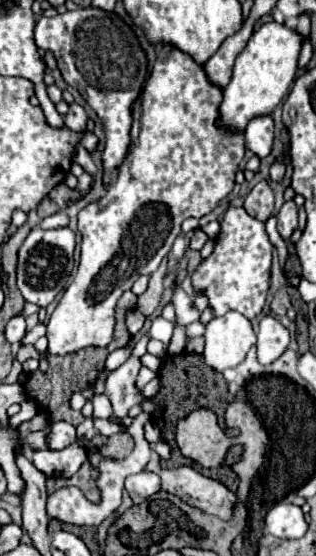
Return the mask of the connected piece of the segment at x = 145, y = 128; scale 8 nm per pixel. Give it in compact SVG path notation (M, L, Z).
M165 43L165 45L161 47L161 51L157 53L157 61L155 61L155 65L153 65L153 69L151 69L151 75L149 75L149 79L147 79L147 83L145 83L145 89L143 89L141 97L135 101L135 105L133 105L131 147L129 147L129 153L127 153L123 165L119 167L119 173L117 173L117 177L115 177L115 185L111 185L111 189L105 193L105 197L101 197L99 201L87 205L87 207L79 213L79 231L81 231L81 235L83 235L83 243L81 243L81 263L79 263L79 269L77 269L77 275L75 275L73 283L67 287L67 291L63 293L61 301L57 303L55 311L53 311L51 317L49 317L47 333L45 333L45 337L47 337L47 341L49 341L47 353L51 353L51 355L67 355L67 353L79 351L79 349L83 349L83 347L91 347L91 345L103 347L103 345L107 345L107 343L111 341L111 337L113 337L113 327L115 327L115 303L119 301L119 297L121 297L127 289L131 289L133 283L135 283L141 275L151 275L151 273L159 267L159 263L163 261L163 257L169 253L175 237L181 233L181 223L183 223L187 217L199 217L199 219L201 219L203 215L211 213L223 197L227 197L227 195L231 193L231 189L235 187L235 171L239 169L239 163L241 163L241 159L243 159L243 155L245 155L245 145L243 145L243 135L227 135L223 129L219 129L219 127L215 125L217 107L219 107L219 101L221 101L221 99L223 99L223 91L209 81L203 65L195 63L191 55L183 53L181 49L177 49L177 47L169 45L169 43Z

